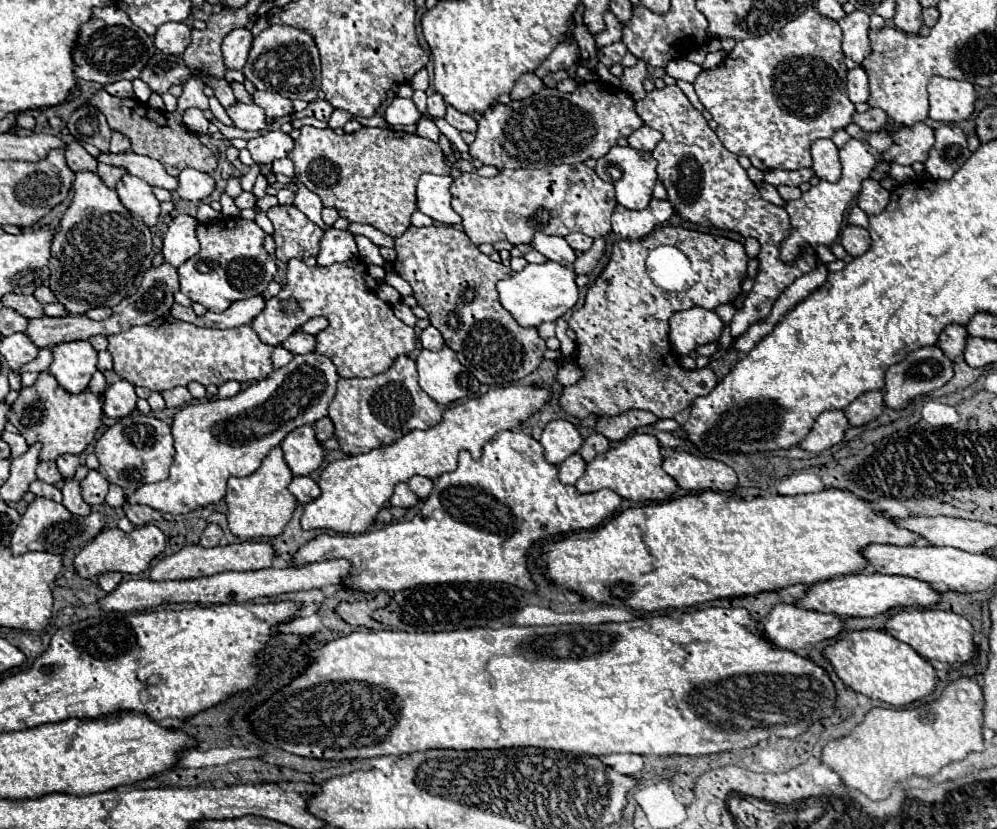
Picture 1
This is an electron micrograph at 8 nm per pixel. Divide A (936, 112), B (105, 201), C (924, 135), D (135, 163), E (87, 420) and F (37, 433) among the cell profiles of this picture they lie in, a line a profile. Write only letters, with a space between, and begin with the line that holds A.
A
B
C
D
E F

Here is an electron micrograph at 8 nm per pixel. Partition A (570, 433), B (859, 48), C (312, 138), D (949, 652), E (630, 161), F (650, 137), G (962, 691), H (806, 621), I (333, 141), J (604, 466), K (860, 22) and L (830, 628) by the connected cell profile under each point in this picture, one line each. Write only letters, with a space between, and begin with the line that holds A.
A
B K
C I
D
E
F
G
H L
J

